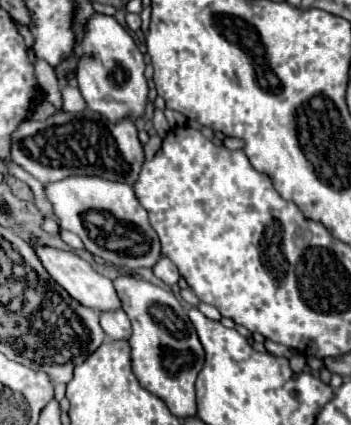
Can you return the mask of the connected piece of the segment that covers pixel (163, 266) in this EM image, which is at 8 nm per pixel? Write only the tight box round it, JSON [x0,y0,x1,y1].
[152,257,180,285]

